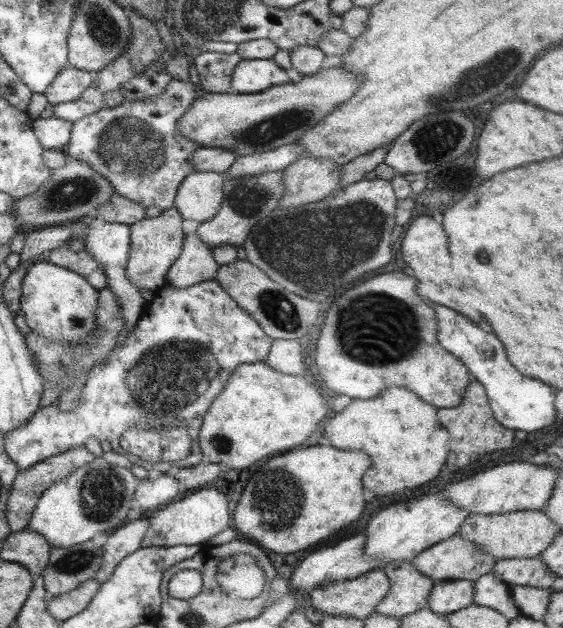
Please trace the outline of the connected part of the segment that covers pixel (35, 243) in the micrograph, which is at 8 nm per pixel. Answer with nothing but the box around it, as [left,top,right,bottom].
[18,224,78,262]

